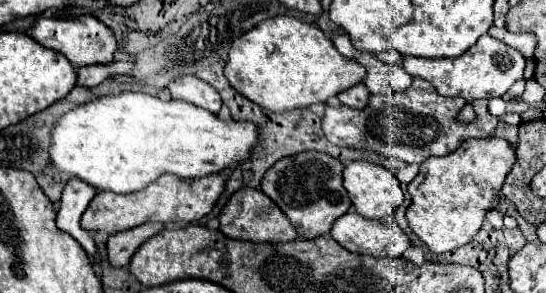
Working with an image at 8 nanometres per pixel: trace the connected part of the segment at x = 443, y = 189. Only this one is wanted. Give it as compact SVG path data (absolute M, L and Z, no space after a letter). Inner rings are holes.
M498 136L472 138L448 156L424 160L418 176L408 184L412 204L406 218L410 228L436 254L468 244L480 230L484 216L498 206L504 178L514 164L514 148L506 138Z

